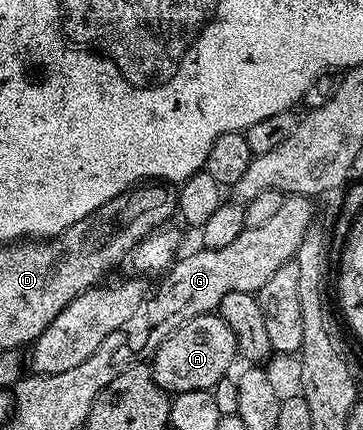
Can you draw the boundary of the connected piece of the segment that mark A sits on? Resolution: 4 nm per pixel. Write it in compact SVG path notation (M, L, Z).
M209 313L174 329L150 356L150 366L154 381L164 392L181 395L187 391L211 391L231 372L228 370L235 359L238 359L236 338L230 325L219 314Z

